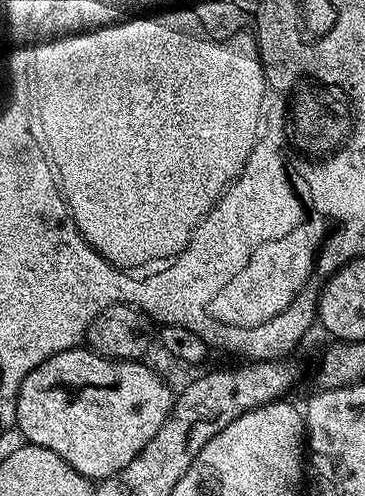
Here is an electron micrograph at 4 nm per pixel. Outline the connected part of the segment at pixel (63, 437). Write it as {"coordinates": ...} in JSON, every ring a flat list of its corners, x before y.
{"coordinates":[[77,348,58,352,50,356,26,380,22,380,20,391,16,397,18,420,16,426,24,433,25,443,50,448,50,452,58,452,62,460,66,460,82,476,99,480,109,478,118,473,154,436,172,411,174,390,171,390,150,367,147,361,114,360,103,358,93,350]]}

